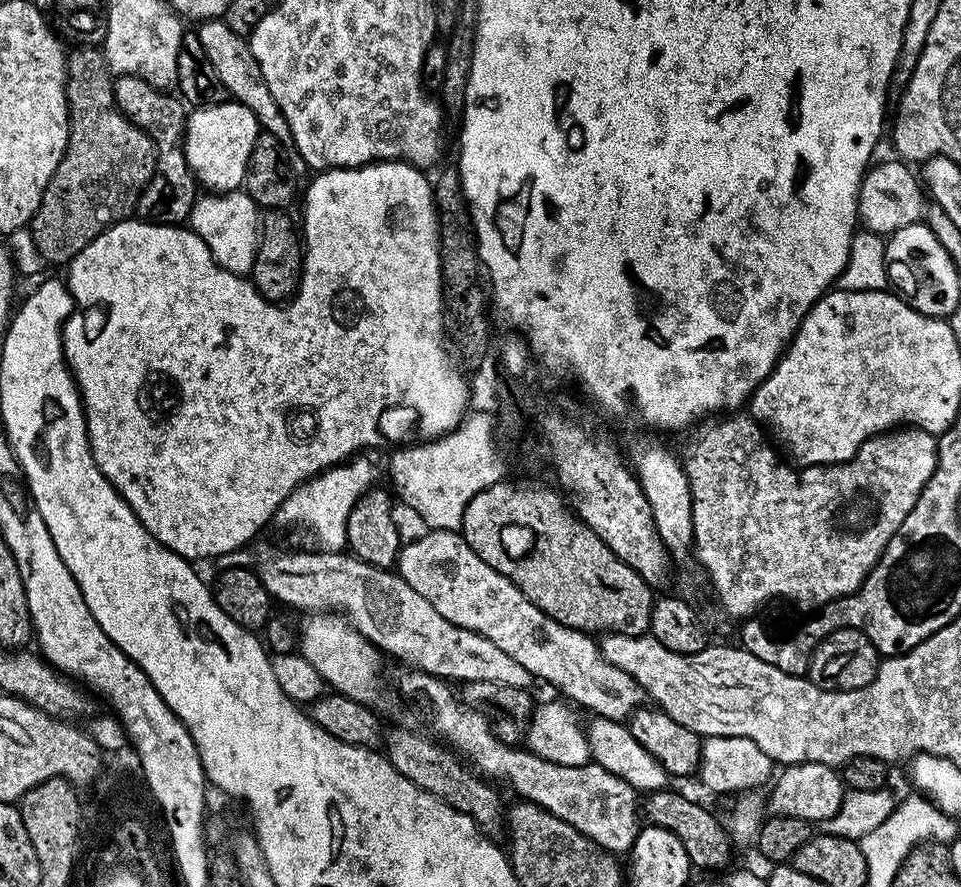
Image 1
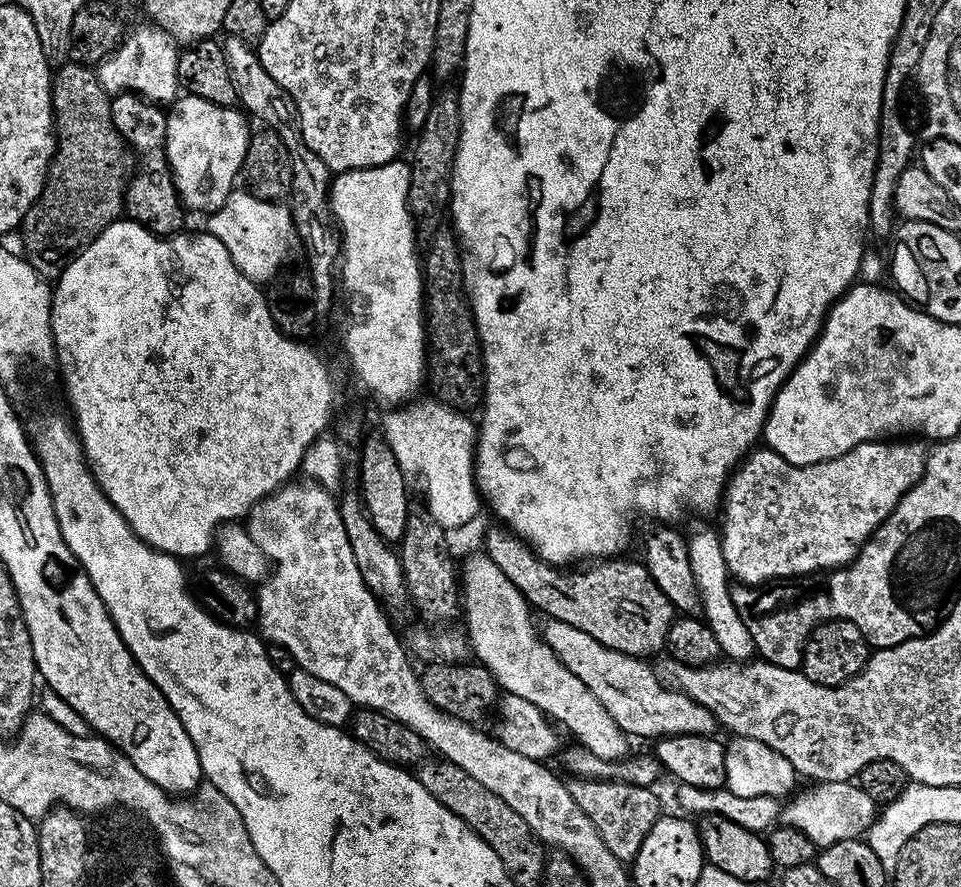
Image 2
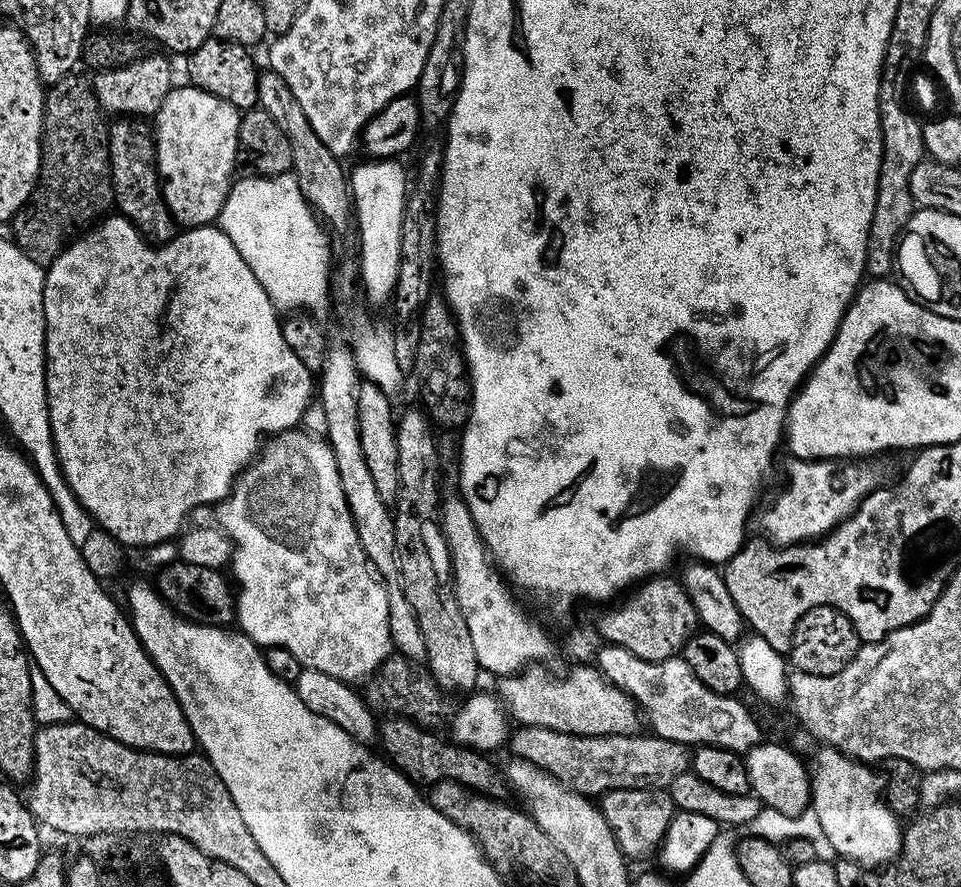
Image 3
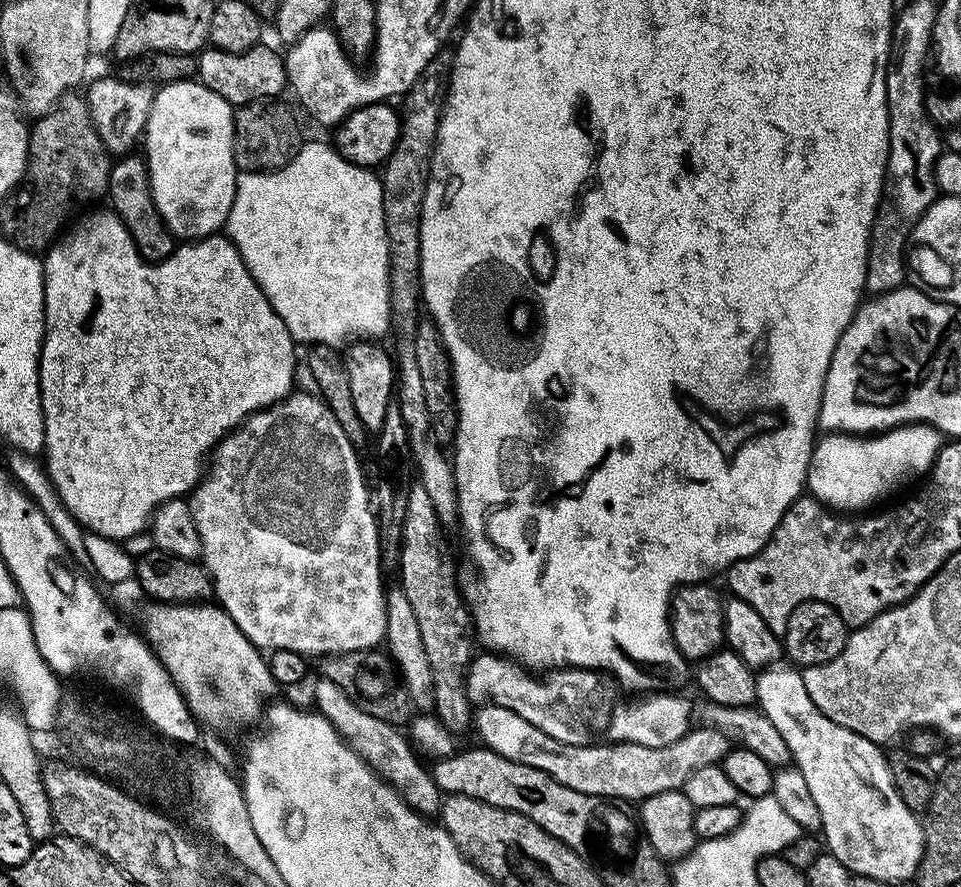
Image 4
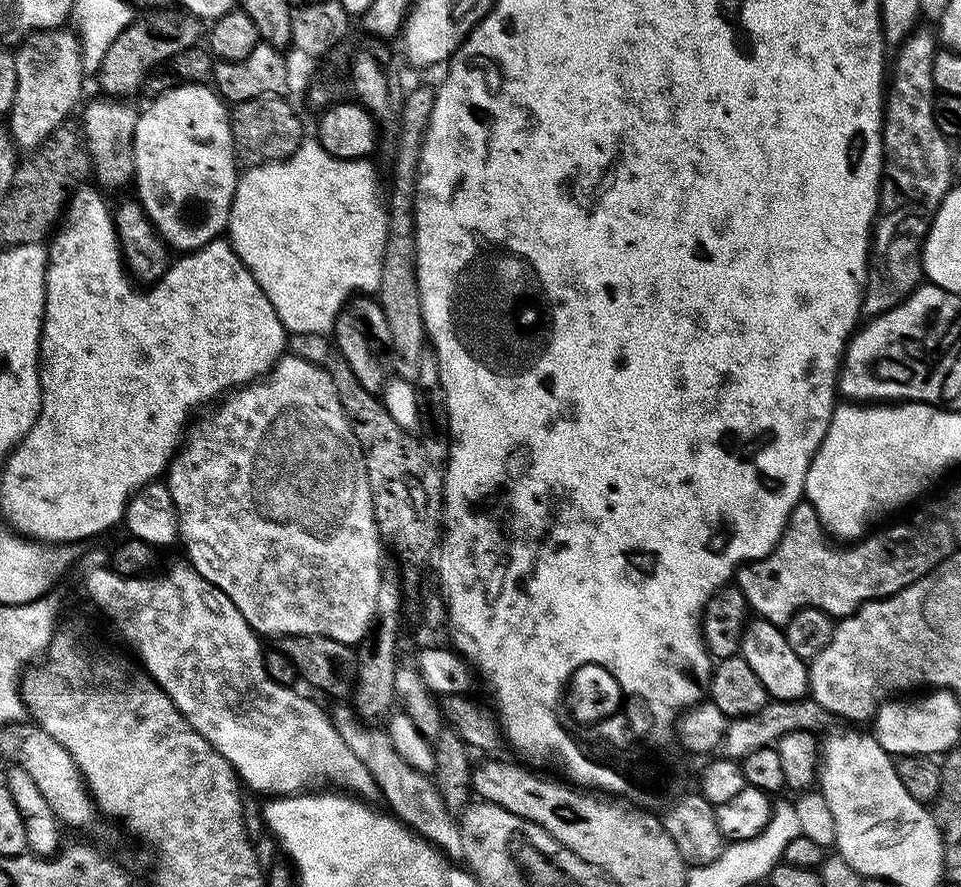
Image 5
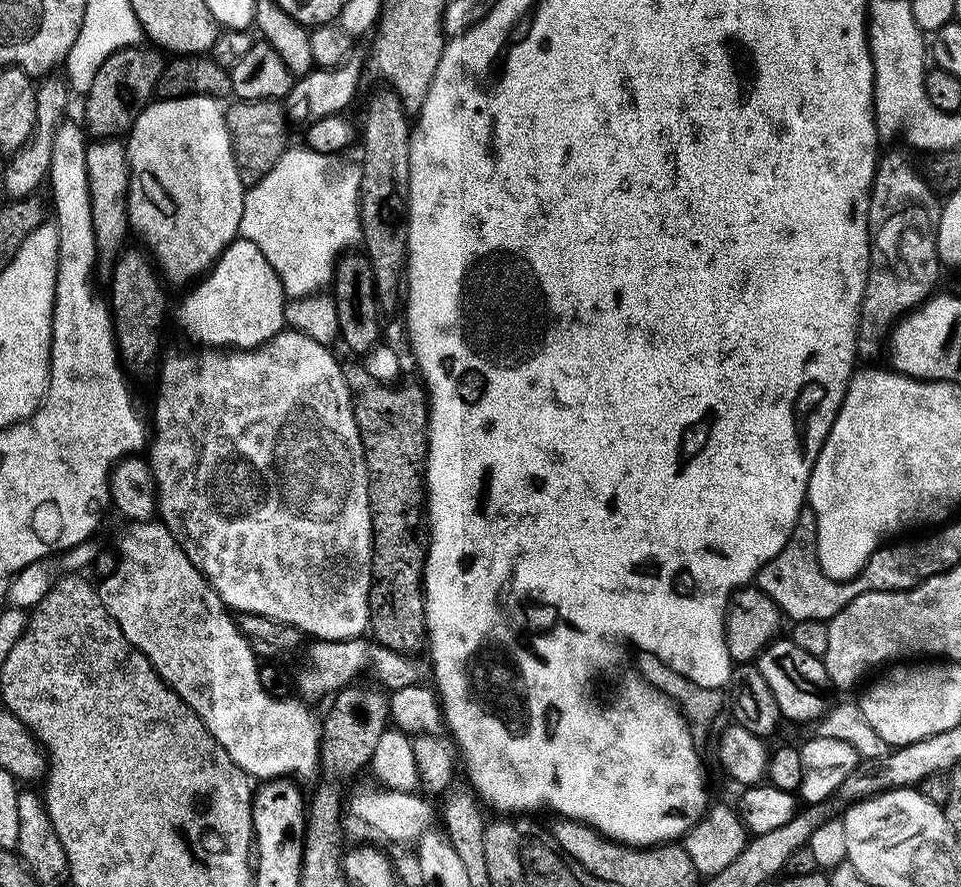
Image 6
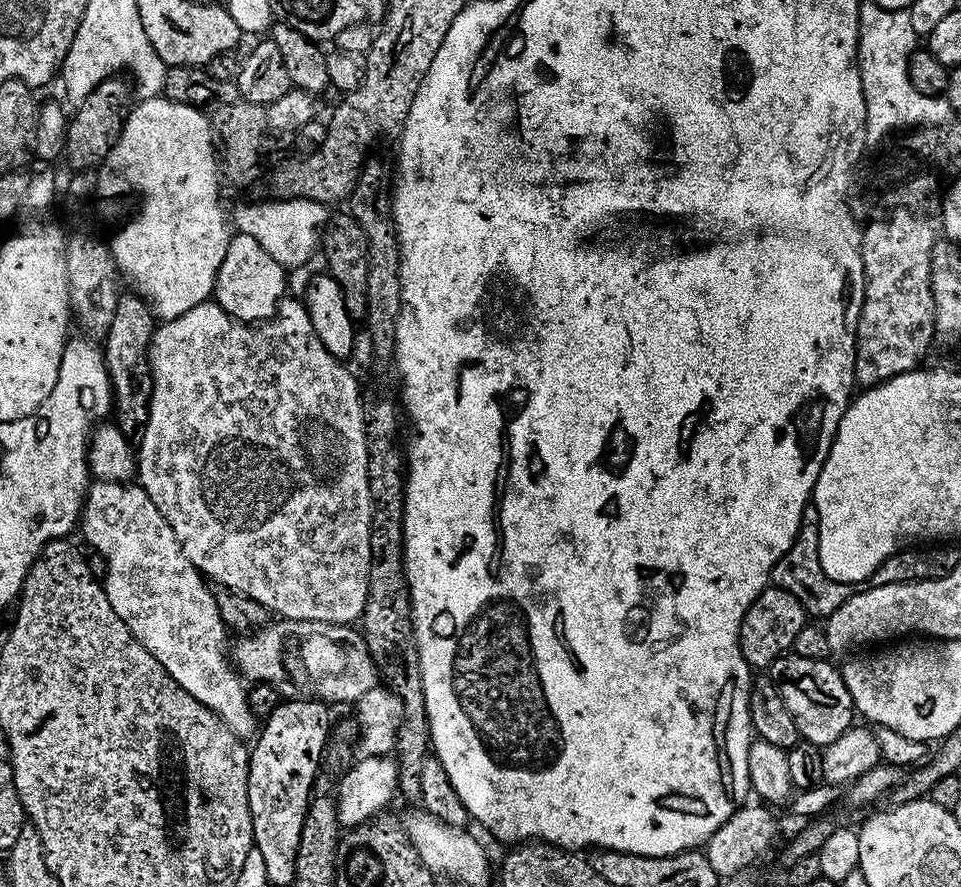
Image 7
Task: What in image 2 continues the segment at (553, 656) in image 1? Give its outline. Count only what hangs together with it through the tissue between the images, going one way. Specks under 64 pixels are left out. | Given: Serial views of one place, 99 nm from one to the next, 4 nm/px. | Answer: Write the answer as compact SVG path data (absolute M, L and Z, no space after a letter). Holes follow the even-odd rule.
M554 619L542 628L542 637L554 654L589 687L591 694L601 702L614 722L629 737L677 736L678 734L698 734L706 736L715 733L718 721L710 710L694 702L685 692L660 684L660 680L647 668L643 659L627 656L618 650L602 646L590 634Z

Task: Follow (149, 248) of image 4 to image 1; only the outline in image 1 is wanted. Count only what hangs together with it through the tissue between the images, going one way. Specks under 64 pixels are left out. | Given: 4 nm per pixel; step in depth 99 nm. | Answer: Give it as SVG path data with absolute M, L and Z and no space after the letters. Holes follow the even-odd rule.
M134 74L116 76L112 89L120 113L152 139L156 151L156 169L138 198L135 215L150 224L183 225L191 217L198 199L196 175L190 170L184 153L185 101L171 91L150 86L150 82Z

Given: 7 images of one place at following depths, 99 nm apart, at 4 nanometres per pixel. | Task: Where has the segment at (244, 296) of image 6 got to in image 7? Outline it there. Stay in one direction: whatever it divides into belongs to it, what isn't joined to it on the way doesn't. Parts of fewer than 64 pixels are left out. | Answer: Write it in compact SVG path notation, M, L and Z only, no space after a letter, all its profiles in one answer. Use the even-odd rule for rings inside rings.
M243 234L233 235L230 246L226 250L226 258L222 258L222 266L216 275L214 300L230 314L234 320L259 322L275 317L282 301L285 299L284 275L286 269L279 264L254 238Z

